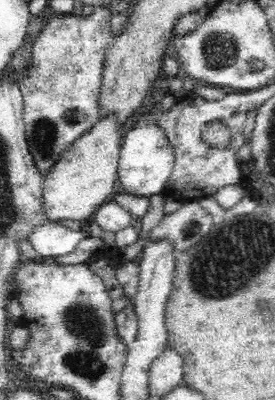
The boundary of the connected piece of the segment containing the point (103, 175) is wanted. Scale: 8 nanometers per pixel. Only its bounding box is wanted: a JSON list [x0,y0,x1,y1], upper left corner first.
[41,118,123,221]

